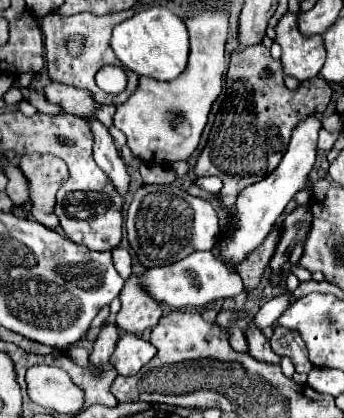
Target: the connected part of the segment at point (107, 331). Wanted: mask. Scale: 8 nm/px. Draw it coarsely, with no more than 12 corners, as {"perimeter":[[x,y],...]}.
{"perimeter":[[115,325],[99,331],[89,361],[95,375],[109,363],[113,347],[121,337]]}

